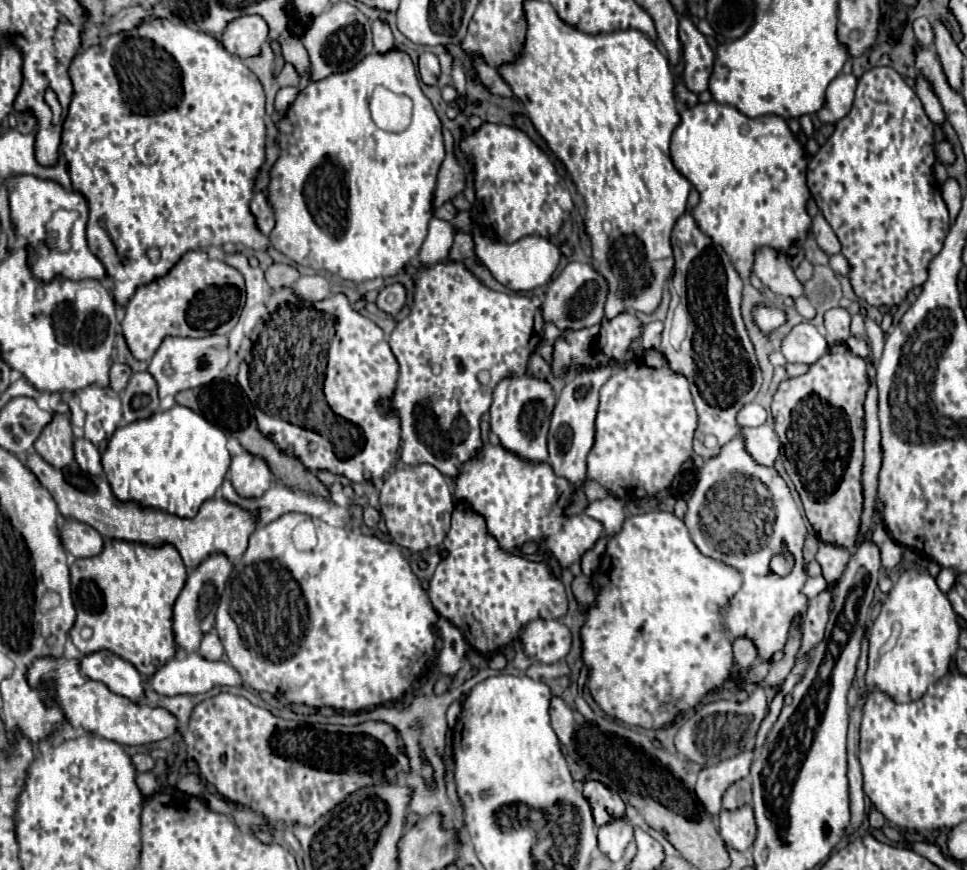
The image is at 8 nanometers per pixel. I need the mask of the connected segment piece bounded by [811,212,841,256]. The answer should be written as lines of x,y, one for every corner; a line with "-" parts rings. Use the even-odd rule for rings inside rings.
821,212
813,218
811,230
813,230
813,236
815,236
819,248
821,248
825,254
833,256
833,254
841,252
841,242
837,240
835,232
829,228
829,224
827,224
827,220
821,216

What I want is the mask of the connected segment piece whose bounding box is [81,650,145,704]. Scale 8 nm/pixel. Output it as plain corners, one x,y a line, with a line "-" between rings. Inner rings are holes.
101,650
95,654
83,656
81,672
89,676
91,680
103,682
111,692
121,694
135,704
141,704
145,698
143,680
137,668
131,662
115,656
109,650

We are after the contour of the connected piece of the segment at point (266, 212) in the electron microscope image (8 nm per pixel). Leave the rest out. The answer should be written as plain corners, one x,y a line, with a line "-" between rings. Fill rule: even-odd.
255,192
253,200
251,200
251,212
257,218
257,226
259,230
267,236
269,234
269,216
273,216
273,206
269,204
269,198
265,192

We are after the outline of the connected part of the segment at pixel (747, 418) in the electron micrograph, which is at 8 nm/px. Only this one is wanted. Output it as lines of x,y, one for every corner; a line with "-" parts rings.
751,402
751,404
747,404
739,410
737,424
741,424
741,426
759,426
759,424
765,424
765,418
767,418
765,408
757,402

